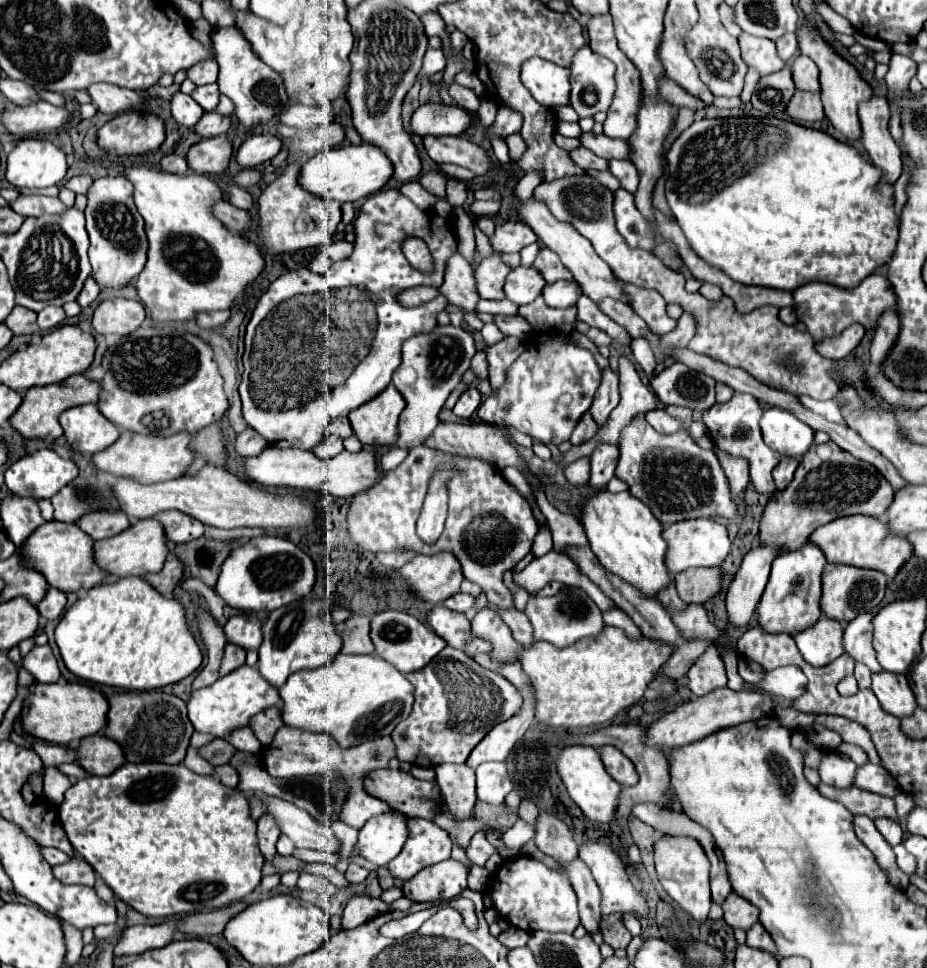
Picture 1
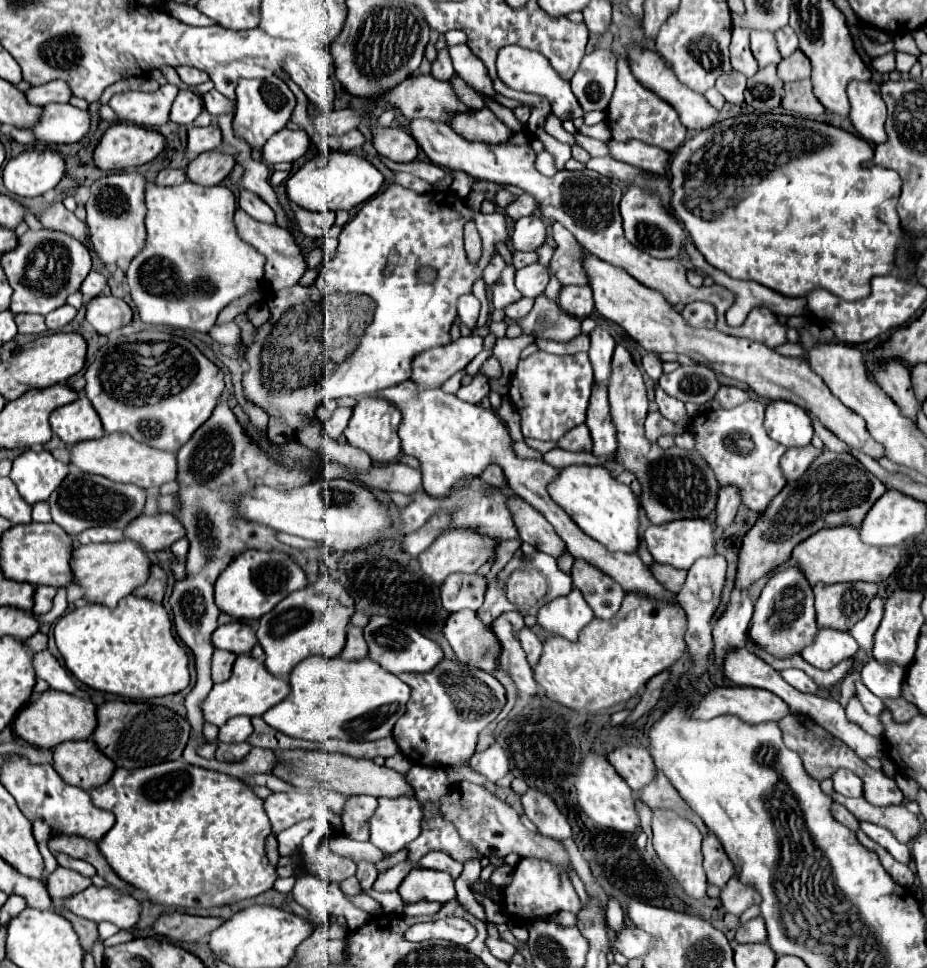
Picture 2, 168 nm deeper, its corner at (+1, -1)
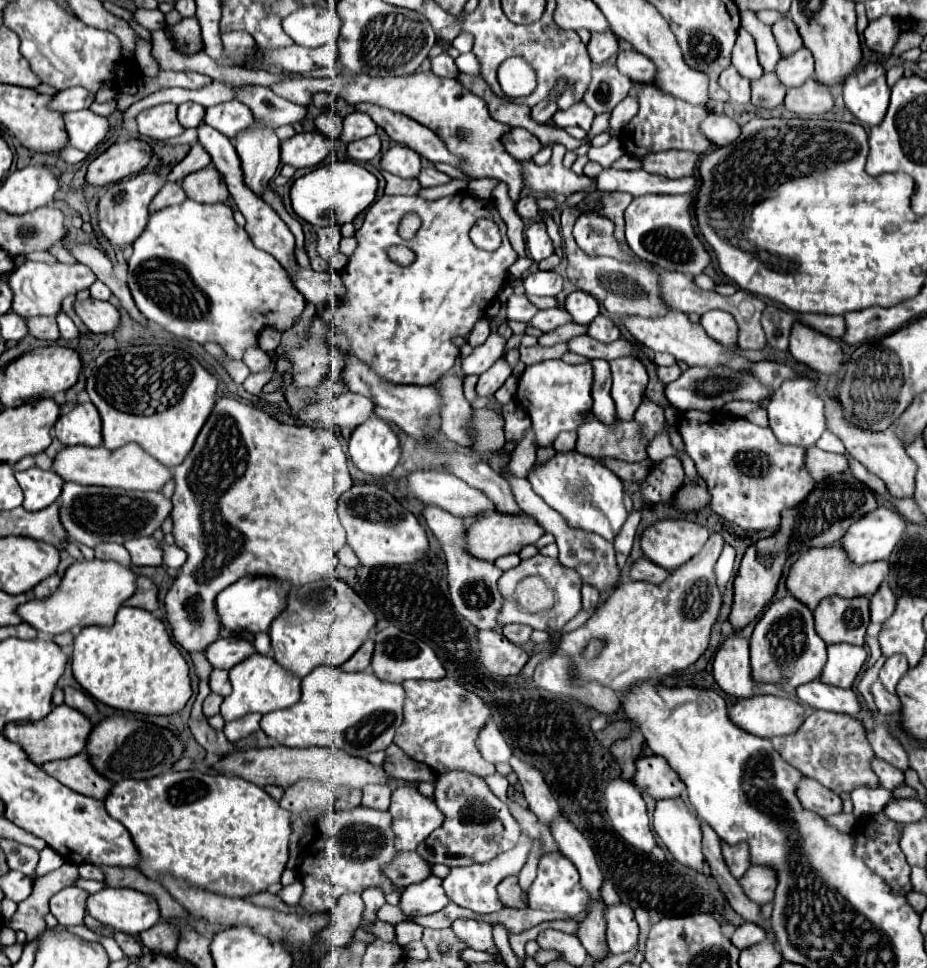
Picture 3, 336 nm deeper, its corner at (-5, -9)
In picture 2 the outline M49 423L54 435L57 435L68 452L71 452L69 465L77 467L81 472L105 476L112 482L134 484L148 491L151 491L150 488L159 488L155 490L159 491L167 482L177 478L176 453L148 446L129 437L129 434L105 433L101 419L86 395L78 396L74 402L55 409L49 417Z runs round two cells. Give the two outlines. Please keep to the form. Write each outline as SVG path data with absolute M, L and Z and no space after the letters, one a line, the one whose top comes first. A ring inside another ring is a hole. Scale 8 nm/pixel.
M86 395L55 409L49 417L54 435L57 435L69 449L79 442L101 439L105 430L99 415Z
M106 433L101 439L79 442L70 447L68 452L71 452L71 460L68 459L69 465L77 467L81 472L105 476L112 482L134 484L148 491L151 491L150 488L159 488L155 490L159 491L167 482L175 481L177 478L176 453L148 446L144 442L129 437L129 434Z

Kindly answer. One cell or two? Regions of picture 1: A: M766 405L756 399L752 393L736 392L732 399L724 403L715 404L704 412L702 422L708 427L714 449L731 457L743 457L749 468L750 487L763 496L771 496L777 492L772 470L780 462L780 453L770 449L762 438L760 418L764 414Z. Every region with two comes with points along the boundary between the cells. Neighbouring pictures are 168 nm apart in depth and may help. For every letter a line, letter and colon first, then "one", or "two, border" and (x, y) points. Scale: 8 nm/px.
A: one

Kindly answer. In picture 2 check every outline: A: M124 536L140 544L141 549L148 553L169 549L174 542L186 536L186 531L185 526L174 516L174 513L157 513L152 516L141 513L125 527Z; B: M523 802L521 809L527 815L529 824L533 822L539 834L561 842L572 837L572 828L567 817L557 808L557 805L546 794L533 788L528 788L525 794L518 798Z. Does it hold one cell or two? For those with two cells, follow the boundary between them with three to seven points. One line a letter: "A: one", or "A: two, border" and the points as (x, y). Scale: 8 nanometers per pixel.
A: one
B: one

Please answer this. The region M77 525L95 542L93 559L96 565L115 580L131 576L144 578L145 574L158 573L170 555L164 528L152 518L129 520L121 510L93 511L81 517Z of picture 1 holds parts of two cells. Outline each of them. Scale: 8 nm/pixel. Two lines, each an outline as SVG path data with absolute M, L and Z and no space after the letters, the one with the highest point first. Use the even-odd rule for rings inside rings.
M121 510L116 512L93 511L81 517L77 525L96 542L119 535L131 525L131 520Z
M155 519L131 520L131 525L119 535L94 543L93 559L96 565L112 579L118 580L131 576L144 578L145 574L154 574L162 570L167 556L170 555L166 543L164 528Z

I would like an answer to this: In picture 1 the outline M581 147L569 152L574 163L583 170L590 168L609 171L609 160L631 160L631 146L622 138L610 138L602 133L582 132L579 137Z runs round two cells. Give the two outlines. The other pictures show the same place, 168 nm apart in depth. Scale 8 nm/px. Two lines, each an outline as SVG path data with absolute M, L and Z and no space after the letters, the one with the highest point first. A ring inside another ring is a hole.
M590 131L588 133L582 132L579 141L581 146L590 149L598 157L606 160L631 160L630 143L622 138L610 138L604 133L597 135Z
M578 147L574 152L569 152L574 163L583 170L590 168L598 171L609 171L609 160L606 160L586 147Z

